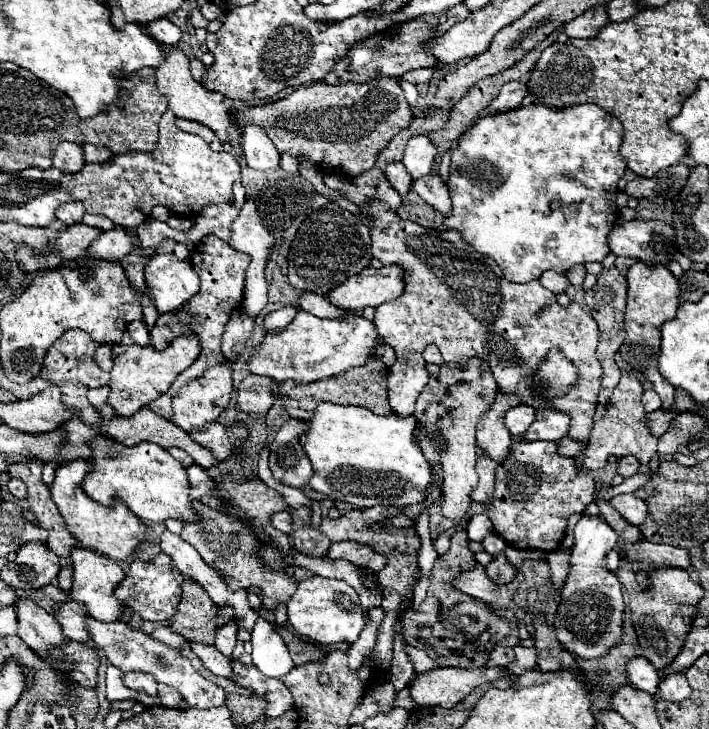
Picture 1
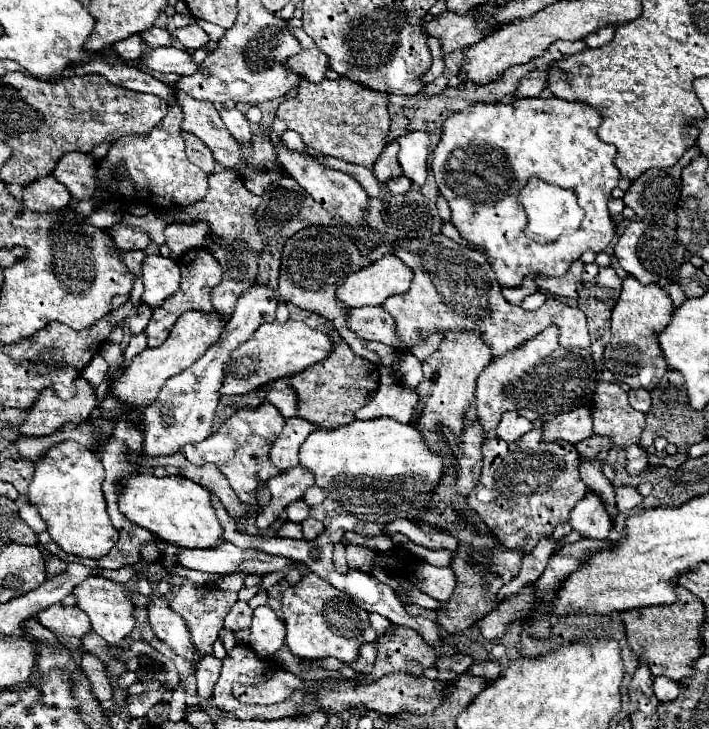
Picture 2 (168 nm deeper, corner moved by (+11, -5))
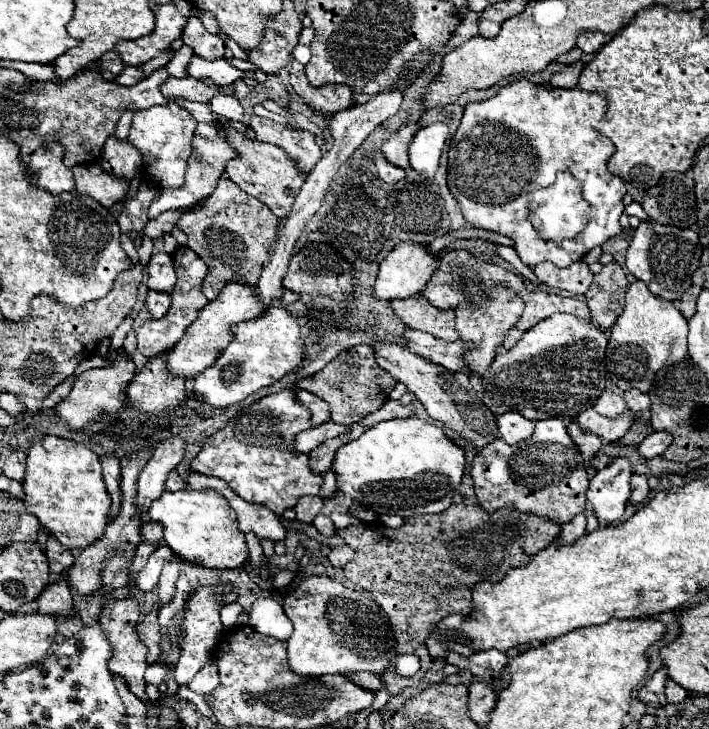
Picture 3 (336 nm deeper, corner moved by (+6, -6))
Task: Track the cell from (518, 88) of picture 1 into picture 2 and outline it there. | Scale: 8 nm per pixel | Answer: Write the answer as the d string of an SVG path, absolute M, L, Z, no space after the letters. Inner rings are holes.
M531 71L527 73L517 87L517 93L513 95L513 99L529 99L529 97L539 97L547 85L545 85L547 73L545 71Z

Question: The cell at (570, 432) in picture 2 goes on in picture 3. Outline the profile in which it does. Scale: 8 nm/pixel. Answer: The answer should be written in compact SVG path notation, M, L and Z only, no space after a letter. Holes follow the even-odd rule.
M590 408L578 416L578 424L580 428L598 434L604 442L616 442L630 430L630 426L634 424L634 416L622 414L616 418L606 418L594 412L594 408Z

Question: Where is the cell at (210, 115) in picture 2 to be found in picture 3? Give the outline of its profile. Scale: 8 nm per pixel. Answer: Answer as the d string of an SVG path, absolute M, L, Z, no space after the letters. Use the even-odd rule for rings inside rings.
M222 122L220 132L228 138L228 142L238 152L238 160L228 162L228 166L226 166L228 178L234 184L238 184L246 194L264 202L276 216L280 216L280 218L288 216L290 208L294 206L294 198L298 196L298 188L302 188L302 184L306 180L306 176L302 176L302 172L298 172L298 164L294 164L294 160L290 160L290 156L286 156L286 152L282 152L282 148L278 148L274 144L264 144L264 142L252 142L242 132L228 126L226 122Z

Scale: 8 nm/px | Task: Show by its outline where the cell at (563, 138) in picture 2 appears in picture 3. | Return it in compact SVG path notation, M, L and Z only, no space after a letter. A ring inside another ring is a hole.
M524 78L500 88L494 98L466 104L462 122L450 142L448 152L448 186L454 198L458 200L466 222L474 228L498 232L512 238L514 250L526 266L534 266L544 260L554 262L556 266L570 266L572 262L582 260L594 246L602 246L610 236L622 232L618 218L624 212L622 198L626 194L626 188L624 182L606 168L606 160L614 154L616 148L606 136L598 134L592 128L592 120L600 120L604 112L604 94L586 92L580 88L540 86ZM556 170L568 170L576 180L580 180L582 198L590 202L590 220L584 226L584 230L576 238L562 242L542 240L538 236L538 232L532 228L528 220L530 208L526 204L526 196L534 192L534 188L546 188L554 182Z

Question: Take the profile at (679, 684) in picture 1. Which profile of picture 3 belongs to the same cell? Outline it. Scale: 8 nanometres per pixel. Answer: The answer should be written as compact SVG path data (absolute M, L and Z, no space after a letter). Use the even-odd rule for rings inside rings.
M668 680L668 684L666 684L666 698L672 704L680 704L686 698L686 690L682 686L678 686L674 680Z

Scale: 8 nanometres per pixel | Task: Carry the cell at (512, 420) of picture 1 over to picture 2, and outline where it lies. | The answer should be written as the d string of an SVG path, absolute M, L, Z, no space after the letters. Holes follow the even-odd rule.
M505 413L501 417L501 423L495 429L495 435L503 441L513 441L513 439L529 433L531 429L533 429L533 425L529 419L521 417L519 413Z

